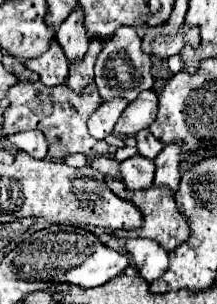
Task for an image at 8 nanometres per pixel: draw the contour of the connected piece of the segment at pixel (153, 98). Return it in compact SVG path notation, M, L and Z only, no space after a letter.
M155 89L143 91L133 103L125 107L115 125L115 133L123 137L135 135L141 129L147 129L153 123L155 115L157 115L157 93Z

